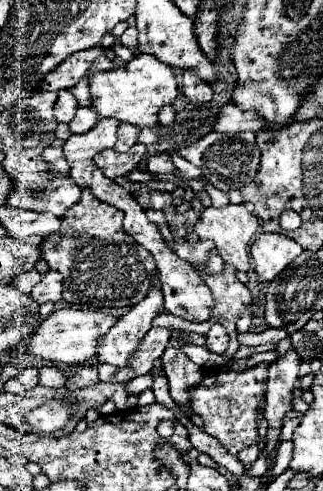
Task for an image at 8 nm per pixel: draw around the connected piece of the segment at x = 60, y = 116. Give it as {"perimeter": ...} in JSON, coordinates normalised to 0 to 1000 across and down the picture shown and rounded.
{"perimeter":[[[207,181],[183,185],[176,210],[170,210],[170,242],[183,251],[214,251],[232,238],[232,226],[238,226],[238,202],[226,198],[226,189]]]}

